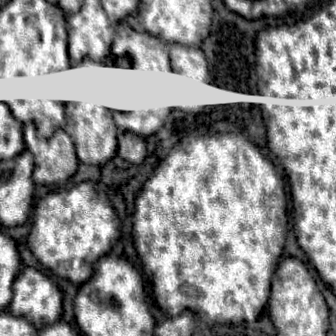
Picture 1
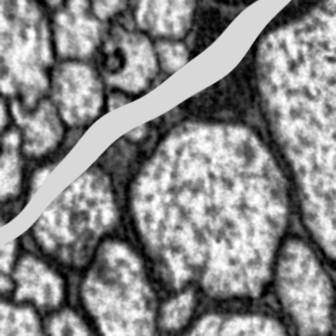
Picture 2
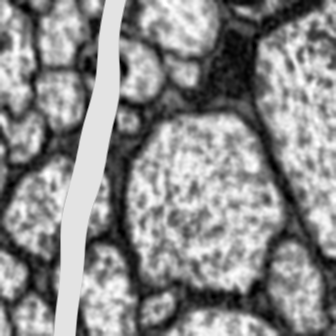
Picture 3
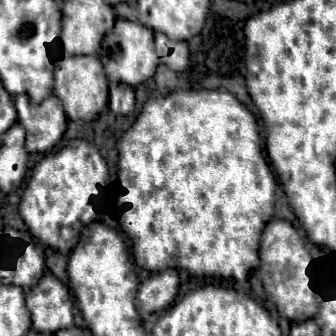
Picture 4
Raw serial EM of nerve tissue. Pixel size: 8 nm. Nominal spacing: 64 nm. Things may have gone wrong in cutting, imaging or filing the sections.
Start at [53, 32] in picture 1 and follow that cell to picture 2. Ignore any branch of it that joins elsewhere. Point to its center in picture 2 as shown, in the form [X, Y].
[11, 40]

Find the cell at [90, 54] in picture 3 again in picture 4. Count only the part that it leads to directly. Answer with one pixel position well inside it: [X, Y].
[128, 54]

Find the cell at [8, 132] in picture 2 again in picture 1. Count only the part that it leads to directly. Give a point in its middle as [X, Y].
[13, 194]

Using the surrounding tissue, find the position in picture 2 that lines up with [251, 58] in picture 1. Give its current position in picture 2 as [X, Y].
[252, 63]

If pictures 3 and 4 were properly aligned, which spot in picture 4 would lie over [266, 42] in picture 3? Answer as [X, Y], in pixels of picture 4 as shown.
[259, 25]

